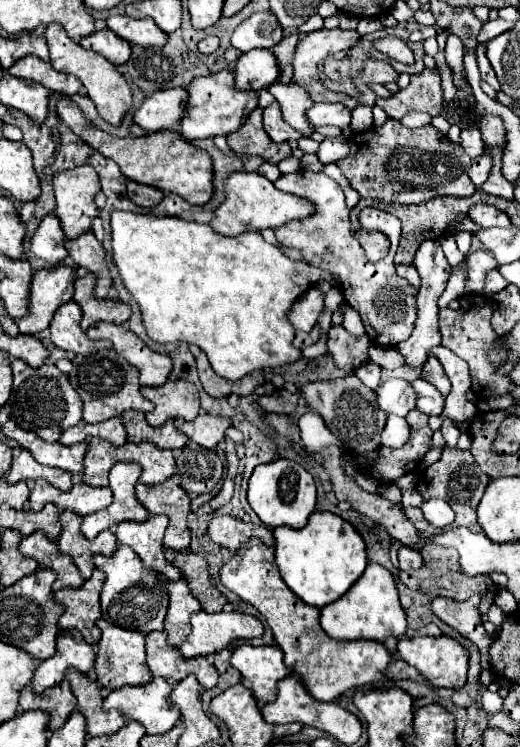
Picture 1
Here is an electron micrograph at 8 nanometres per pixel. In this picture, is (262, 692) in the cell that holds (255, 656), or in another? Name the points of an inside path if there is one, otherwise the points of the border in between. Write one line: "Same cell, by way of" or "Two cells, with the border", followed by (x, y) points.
Same cell, by way of (258, 682)

